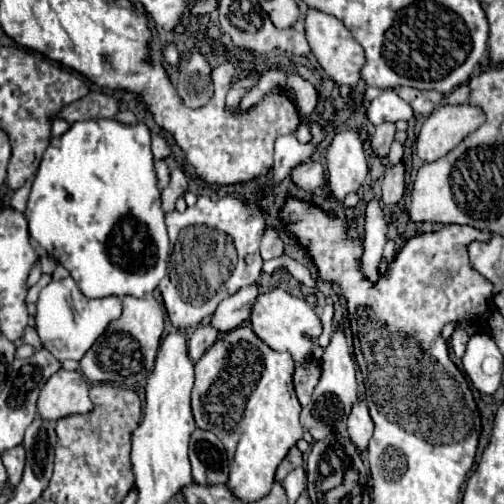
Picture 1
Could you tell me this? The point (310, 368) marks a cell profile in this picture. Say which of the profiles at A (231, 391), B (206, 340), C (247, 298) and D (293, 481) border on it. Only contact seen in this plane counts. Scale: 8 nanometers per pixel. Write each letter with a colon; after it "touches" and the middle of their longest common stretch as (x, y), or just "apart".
A: touches (294, 387)
B: apart
C: apart
D: apart

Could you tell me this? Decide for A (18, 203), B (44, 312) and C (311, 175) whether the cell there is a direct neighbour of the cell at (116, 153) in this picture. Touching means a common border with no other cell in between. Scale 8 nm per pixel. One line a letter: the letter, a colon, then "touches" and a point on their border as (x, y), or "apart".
A: touches (28, 195)
B: touches (92, 297)
C: apart

